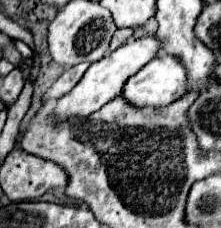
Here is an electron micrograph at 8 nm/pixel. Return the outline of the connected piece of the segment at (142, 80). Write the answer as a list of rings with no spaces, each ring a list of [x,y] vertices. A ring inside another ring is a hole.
[[[154,57],[124,85],[122,97],[134,107],[166,107],[186,95],[186,69],[176,57]]]

